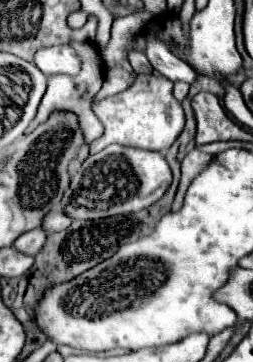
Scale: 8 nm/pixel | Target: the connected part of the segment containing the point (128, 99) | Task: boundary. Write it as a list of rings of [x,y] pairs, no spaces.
[[[137,74],[135,82],[127,90],[109,96],[105,100],[93,102],[93,112],[105,126],[105,132],[101,138],[91,142],[89,146],[91,154],[101,152],[105,146],[111,144],[165,152],[177,140],[177,136],[185,126],[183,108],[173,98],[173,82],[169,82],[167,78],[157,78],[153,74]]]

